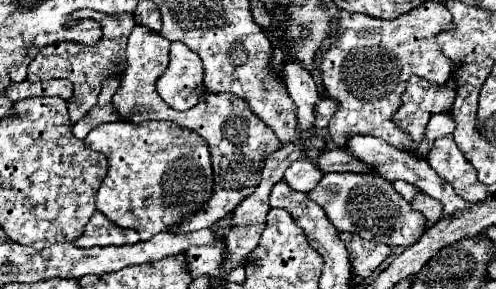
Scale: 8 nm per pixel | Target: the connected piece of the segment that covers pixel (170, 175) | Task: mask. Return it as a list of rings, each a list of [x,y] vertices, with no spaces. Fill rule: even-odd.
[[[118,120],[100,124],[84,142],[108,160],[108,174],[96,194],[96,208],[116,226],[136,230],[140,240],[180,226],[186,220],[186,212],[192,214],[204,208],[212,196],[214,174],[208,144],[190,128],[158,120],[142,124]]]

